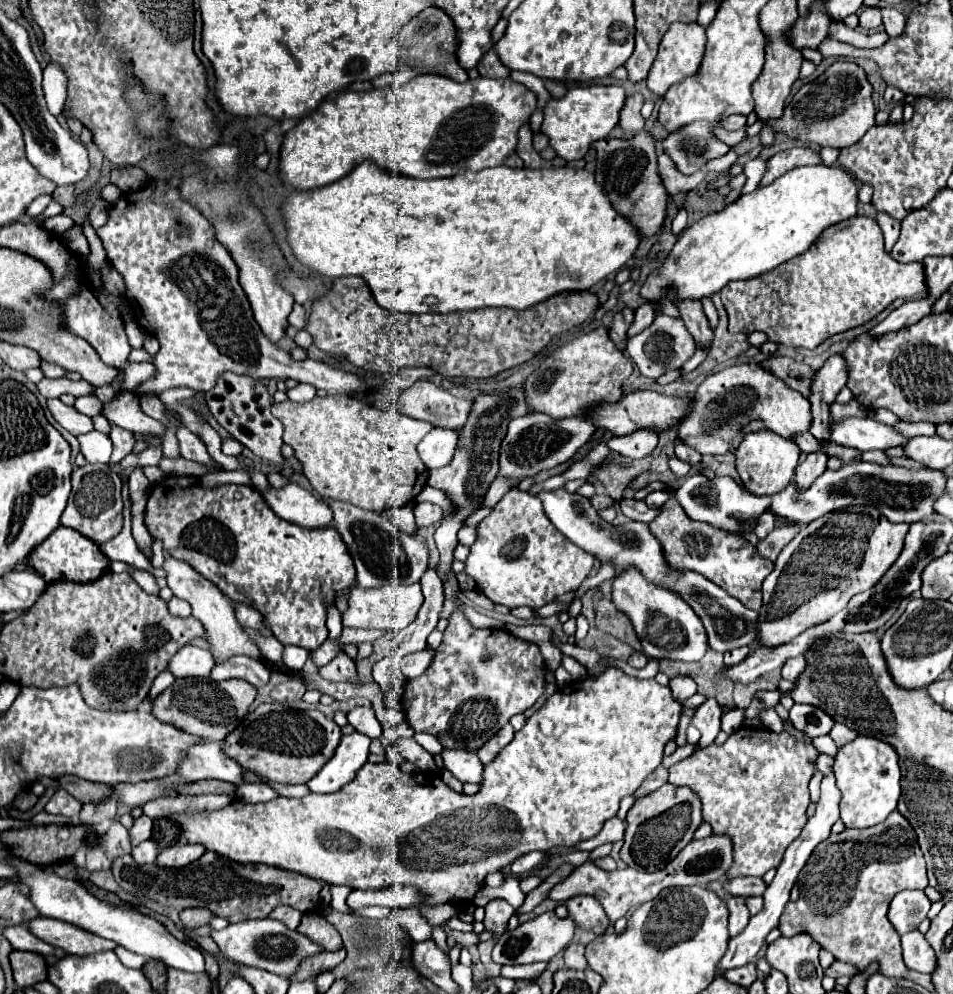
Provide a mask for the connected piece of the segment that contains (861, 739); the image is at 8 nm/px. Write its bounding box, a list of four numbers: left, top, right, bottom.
[834,735,900,827]

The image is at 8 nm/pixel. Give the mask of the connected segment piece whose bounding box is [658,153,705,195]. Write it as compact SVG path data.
M658 155L658 171L660 177L670 191L670 195L676 195L680 191L690 191L696 188L705 178L705 175L696 172L692 175L683 175L676 168L676 163L670 159L670 155Z

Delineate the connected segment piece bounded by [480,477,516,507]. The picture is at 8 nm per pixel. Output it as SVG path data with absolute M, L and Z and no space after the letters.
M496 477L494 481L492 481L492 485L490 485L490 489L488 489L488 493L484 495L484 499L482 499L482 505L480 507L494 507L498 501L500 501L500 497L502 497L502 493L506 493L512 485L516 485L516 481L512 481L512 479L500 479L500 477Z

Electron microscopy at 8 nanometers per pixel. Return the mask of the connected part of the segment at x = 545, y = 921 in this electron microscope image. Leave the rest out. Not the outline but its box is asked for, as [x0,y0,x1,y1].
[492,911,574,965]

